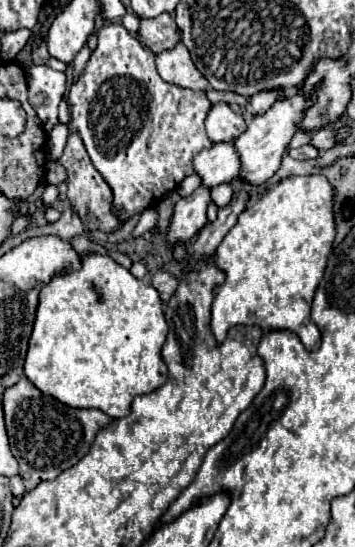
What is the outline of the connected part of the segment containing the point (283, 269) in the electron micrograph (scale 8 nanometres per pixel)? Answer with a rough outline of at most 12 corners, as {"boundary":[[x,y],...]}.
{"boundary":[[288,176],[216,250],[218,342],[238,324],[322,342],[310,318],[334,186]]}

